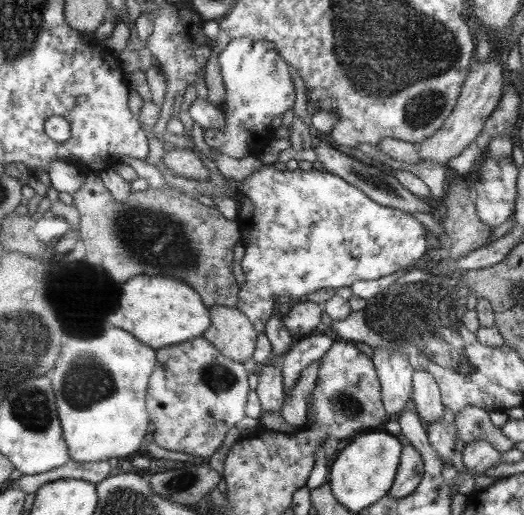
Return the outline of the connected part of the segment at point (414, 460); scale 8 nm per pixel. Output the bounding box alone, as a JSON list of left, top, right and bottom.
[388,443,424,499]

